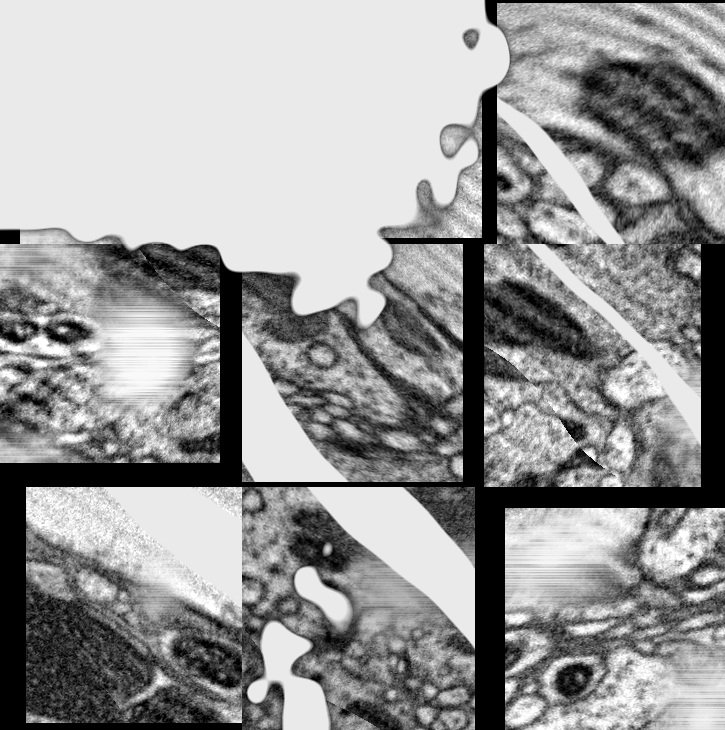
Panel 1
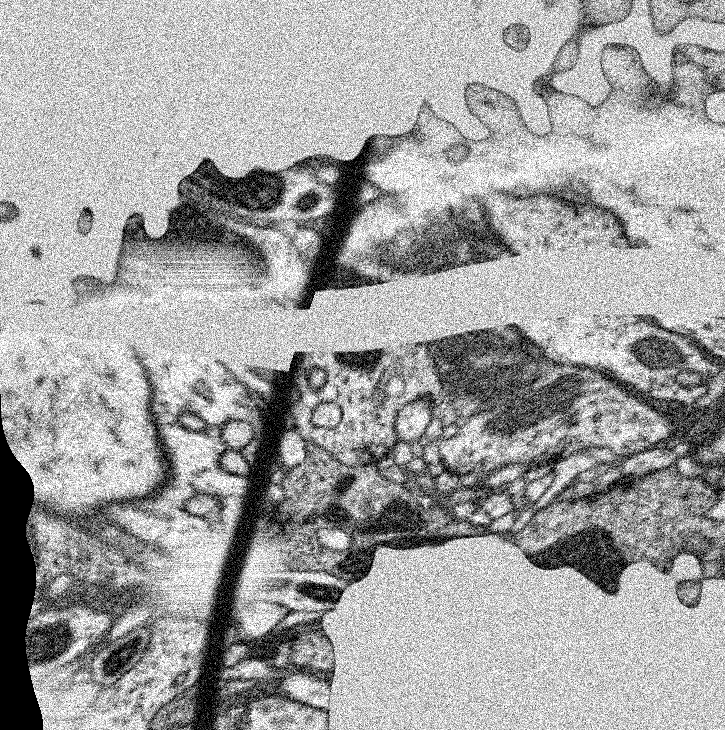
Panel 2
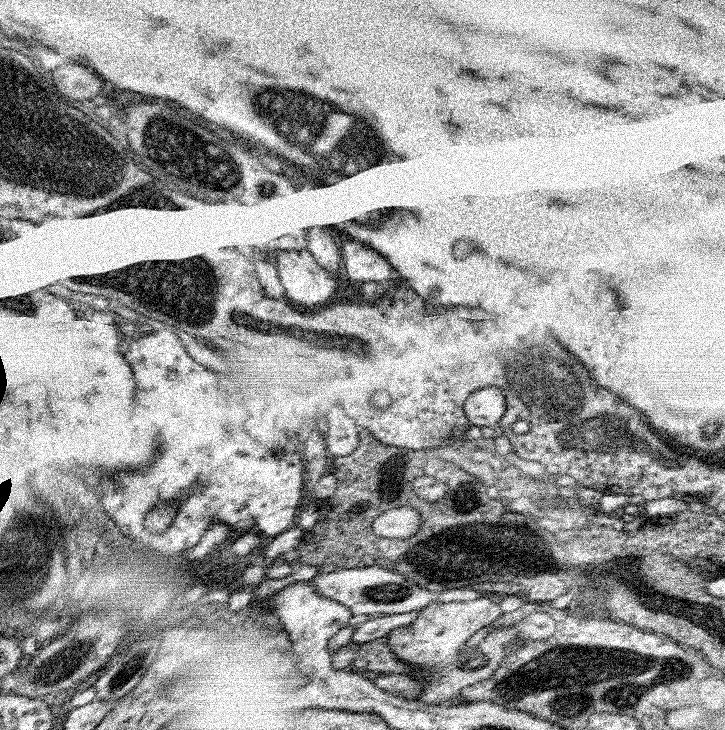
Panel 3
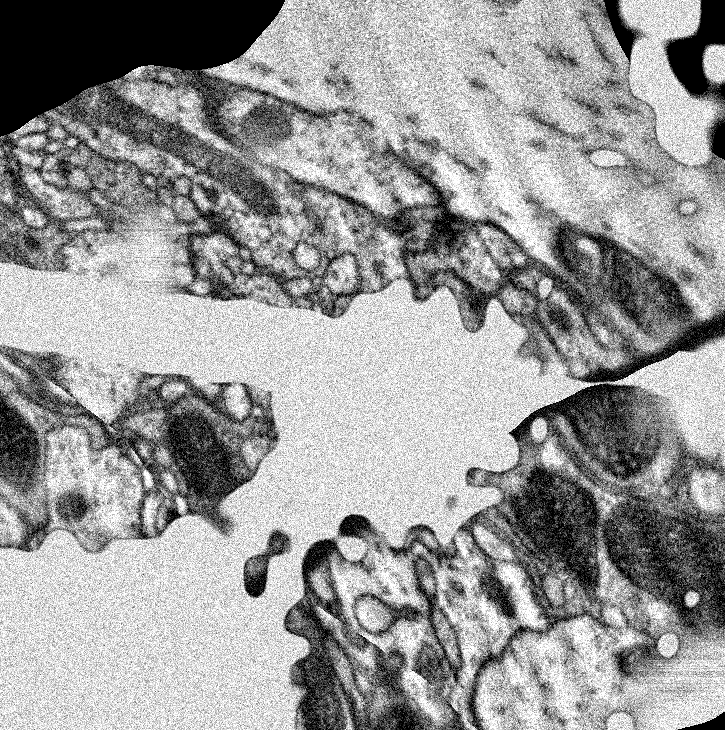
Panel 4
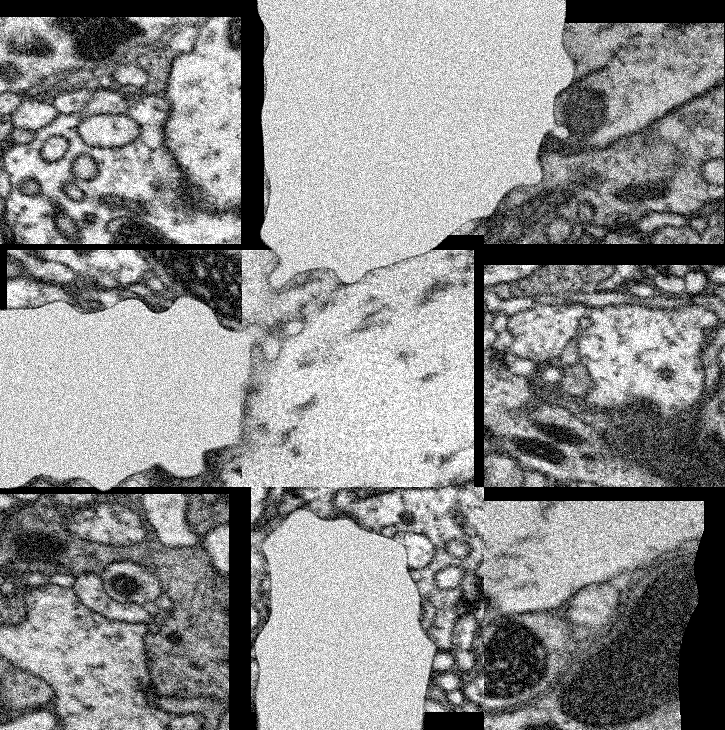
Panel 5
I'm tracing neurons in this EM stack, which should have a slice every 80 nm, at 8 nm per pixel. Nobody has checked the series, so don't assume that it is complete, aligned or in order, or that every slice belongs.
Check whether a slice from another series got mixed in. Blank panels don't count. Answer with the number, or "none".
none

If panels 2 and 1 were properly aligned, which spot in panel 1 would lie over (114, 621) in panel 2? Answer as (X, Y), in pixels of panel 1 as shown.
(579, 639)

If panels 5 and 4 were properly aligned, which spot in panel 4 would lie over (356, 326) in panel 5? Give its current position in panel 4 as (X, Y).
(501, 7)

